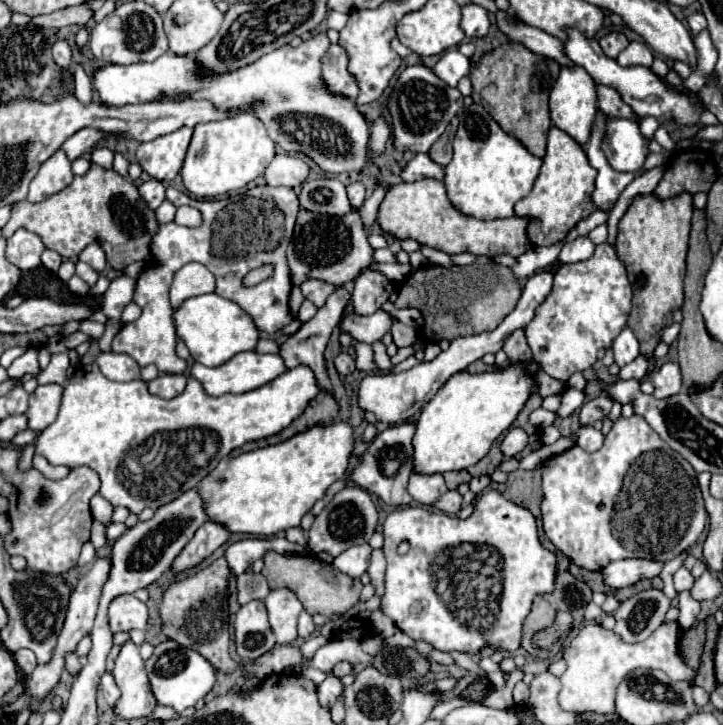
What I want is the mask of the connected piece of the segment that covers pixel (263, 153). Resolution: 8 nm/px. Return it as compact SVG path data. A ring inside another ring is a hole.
M241 112L239 116L207 122L195 126L181 178L185 188L197 198L211 199L231 190L247 186L251 180L261 176L275 156L275 142L269 138L265 124L251 112Z

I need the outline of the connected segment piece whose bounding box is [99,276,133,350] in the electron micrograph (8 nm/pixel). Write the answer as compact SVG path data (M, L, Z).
M119 276L111 282L111 286L107 288L107 292L103 294L101 300L101 310L107 316L107 324L105 324L105 332L99 338L99 348L101 350L109 350L113 336L119 332L119 328L123 326L121 322L121 312L123 308L133 300L133 278L129 276Z

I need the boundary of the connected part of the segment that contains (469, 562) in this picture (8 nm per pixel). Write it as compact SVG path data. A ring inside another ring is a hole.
M489 490L489 492L481 494L481 500L477 498L477 502L475 502L475 512L473 512L467 520L449 518L447 514L441 514L441 512L429 512L429 510L423 508L423 506L415 506L415 508L409 506L409 508L395 510L395 512L391 512L391 514L387 516L387 520L385 520L385 524L383 524L383 538L385 538L385 542L383 542L383 552L385 552L385 558L387 558L387 572L385 572L385 594L383 594L383 598L381 598L381 606L379 606L379 608L381 608L381 612L383 612L385 616L389 616L389 618L393 620L393 624L395 624L401 632L405 632L409 638L413 638L413 640L425 640L425 642L429 642L429 644L431 644L433 648L437 648L437 650L445 650L445 652L459 650L459 652L465 652L465 654L473 656L481 646L495 646L495 648L499 648L499 650L515 652L515 650L519 648L523 620L525 620L525 616L527 616L529 610L531 610L531 602L533 602L535 592L551 592L551 590L555 588L555 554L549 552L549 550L545 550L545 548L541 546L539 536L537 536L535 516L533 516L527 508L523 508L523 506L519 506L519 504L515 504L515 502L511 502L511 500L507 500L507 498L503 498L503 496L501 496L499 492L495 492L495 490ZM403 540L409 542L409 552L407 552L407 554L399 554L399 552L397 552L397 546L399 546ZM495 570L499 570L501 598L499 598L499 614L493 614L493 616L495 616L495 622L493 622L493 626L491 626L491 630L489 630L489 606L493 604L493 608L495 608L495 600L497 600L495 582L489 582L489 580L495 580Z

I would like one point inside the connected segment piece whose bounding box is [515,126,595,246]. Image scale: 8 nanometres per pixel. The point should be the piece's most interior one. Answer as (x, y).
(561, 197)

